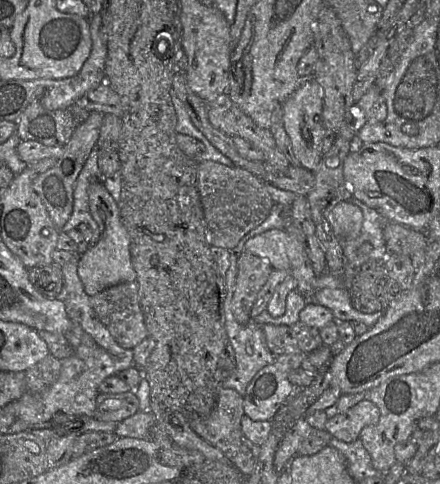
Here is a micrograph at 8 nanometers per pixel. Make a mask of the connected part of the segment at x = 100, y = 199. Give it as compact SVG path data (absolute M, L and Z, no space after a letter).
M102 180L90 184L88 198L90 214L99 228L99 238L80 256L78 275L86 294L94 296L118 283L136 281L136 273L131 263L130 237L121 221L118 203L107 191Z

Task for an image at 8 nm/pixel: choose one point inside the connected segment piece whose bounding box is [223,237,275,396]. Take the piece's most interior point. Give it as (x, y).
(248, 341)

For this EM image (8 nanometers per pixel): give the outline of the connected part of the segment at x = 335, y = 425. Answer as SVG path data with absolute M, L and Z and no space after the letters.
M363 399L347 411L327 419L325 430L343 442L352 443L360 438L365 426L377 424L379 418L379 408Z

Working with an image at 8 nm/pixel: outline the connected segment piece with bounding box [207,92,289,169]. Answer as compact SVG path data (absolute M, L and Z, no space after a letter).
M225 92L207 103L210 123L229 137L243 138L265 154L264 163L274 169L286 169L289 162L276 145L270 129L264 129L246 115Z

